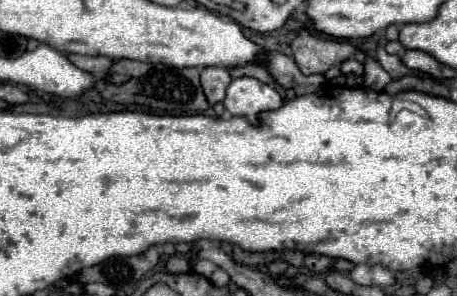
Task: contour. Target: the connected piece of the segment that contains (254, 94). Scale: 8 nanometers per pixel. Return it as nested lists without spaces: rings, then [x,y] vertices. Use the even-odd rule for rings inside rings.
[[[235,78],[227,88],[223,106],[235,116],[247,116],[249,122],[257,122],[261,110],[273,110],[283,104],[281,94],[255,78]]]

